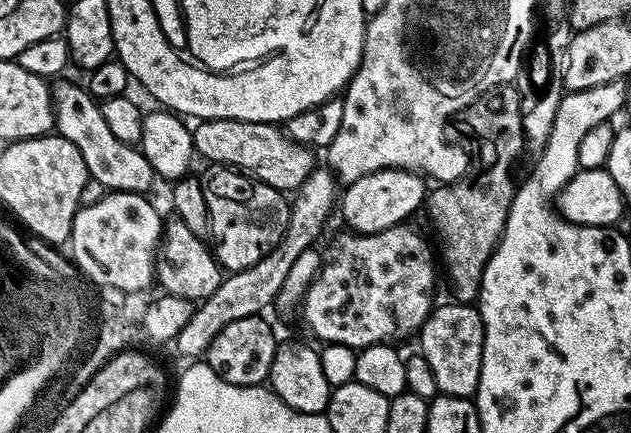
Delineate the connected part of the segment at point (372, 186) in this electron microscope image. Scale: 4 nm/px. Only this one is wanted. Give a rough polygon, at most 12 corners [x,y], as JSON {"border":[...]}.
{"border":[[378,170],[341,194],[356,234],[406,223],[429,186],[413,170]]}

